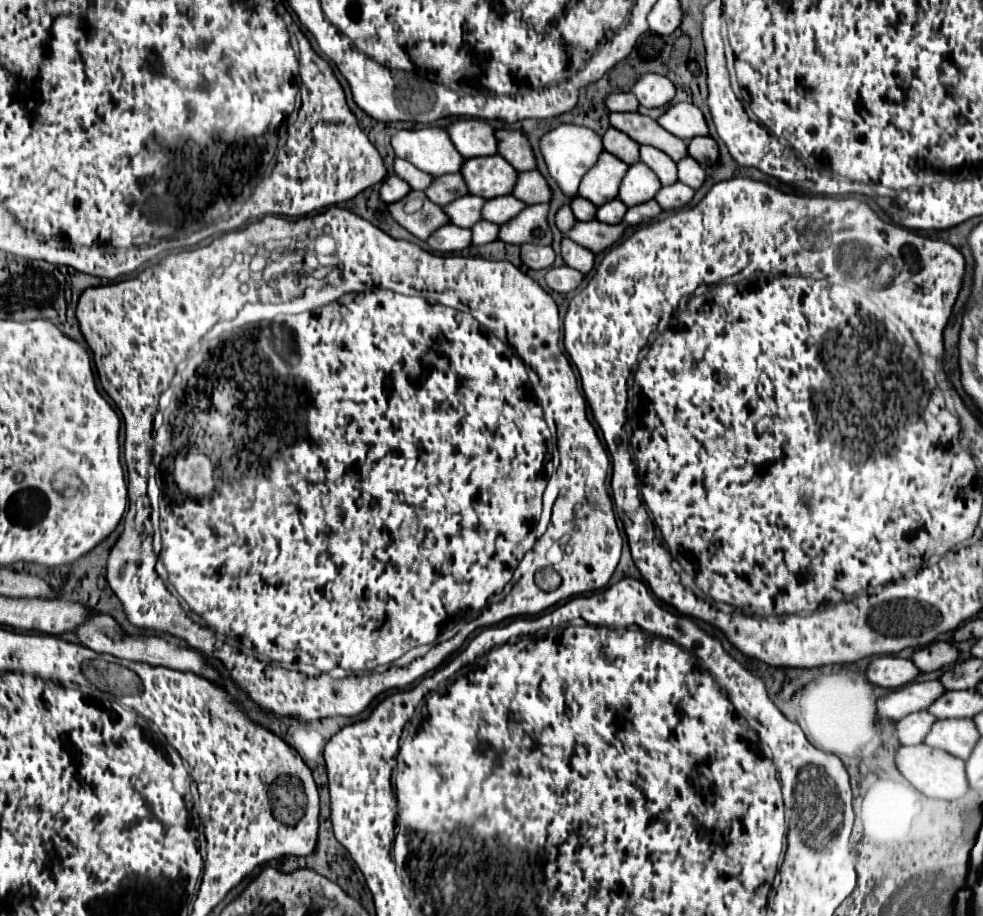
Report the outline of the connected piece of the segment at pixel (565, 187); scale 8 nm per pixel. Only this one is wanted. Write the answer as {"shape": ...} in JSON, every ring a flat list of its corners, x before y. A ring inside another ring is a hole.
{"shape":[[559,125,559,127,551,129,549,133,545,133,539,139,539,149,541,149,541,155,543,155,545,163,547,163,549,175,555,179,559,189,567,197,575,197,581,177,595,165,599,153,603,151,603,143,601,143,601,137,595,131,587,129,587,127]]}

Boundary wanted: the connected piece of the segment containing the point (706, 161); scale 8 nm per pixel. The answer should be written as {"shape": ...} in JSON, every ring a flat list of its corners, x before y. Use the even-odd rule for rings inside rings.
{"shape":[[693,137,687,147,689,155,701,165,715,165,719,159,717,143,711,137]]}

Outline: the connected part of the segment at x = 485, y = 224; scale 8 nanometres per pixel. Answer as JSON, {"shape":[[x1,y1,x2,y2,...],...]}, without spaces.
{"shape":[[477,221,475,227,471,227,471,243,473,245,485,245,485,243,491,243,497,239,497,231,499,231,499,225,495,223,489,223,489,221]]}

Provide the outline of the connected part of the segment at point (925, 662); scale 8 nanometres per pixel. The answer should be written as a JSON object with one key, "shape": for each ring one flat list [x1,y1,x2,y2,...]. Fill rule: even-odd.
{"shape":[[937,641,933,645,915,649,911,655,911,661,915,663,915,667,919,667,919,671,935,671,949,663,955,663,955,659,957,659,957,649,945,641]]}

